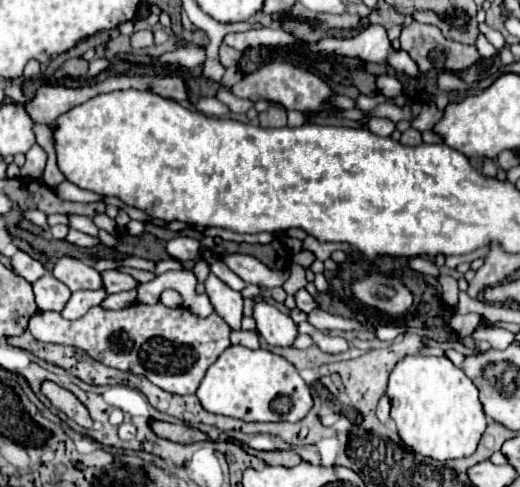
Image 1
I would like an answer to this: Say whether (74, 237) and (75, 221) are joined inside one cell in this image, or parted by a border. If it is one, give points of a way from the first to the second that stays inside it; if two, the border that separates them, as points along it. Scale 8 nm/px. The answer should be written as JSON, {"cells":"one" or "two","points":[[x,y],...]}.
{"cells":"two","points":[[69,227],[75,228],[80,232],[84,232],[84,234],[89,234],[90,236],[93,236],[94,238],[98,239]]}

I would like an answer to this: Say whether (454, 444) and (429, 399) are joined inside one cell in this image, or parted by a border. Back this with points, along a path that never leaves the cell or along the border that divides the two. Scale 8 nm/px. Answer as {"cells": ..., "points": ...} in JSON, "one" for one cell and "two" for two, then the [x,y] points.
{"cells":"one","points":[[447,419]]}

